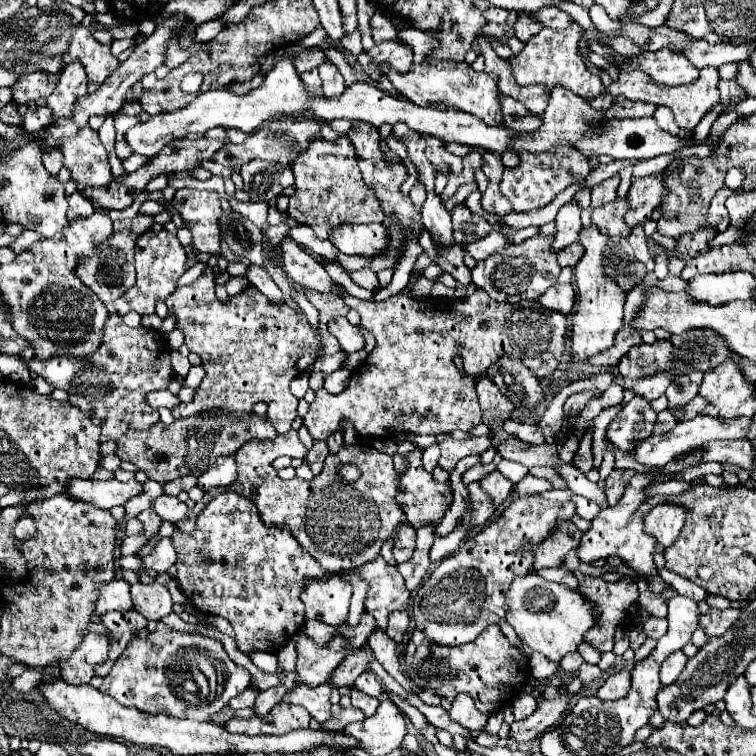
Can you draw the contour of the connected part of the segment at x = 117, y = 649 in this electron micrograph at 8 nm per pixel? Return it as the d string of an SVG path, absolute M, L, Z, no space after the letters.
M130 610L130 612L106 612L106 616L102 616L100 622L112 634L108 660L94 668L94 676L104 678L104 676L108 676L112 664L116 664L118 656L122 654L122 650L126 648L130 638L134 638L134 632L140 630L140 628L146 628L146 618L142 614L138 614L136 610Z

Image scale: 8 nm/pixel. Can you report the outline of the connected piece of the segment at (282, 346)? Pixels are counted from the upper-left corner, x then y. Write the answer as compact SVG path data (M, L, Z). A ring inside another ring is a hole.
M206 268L196 282L176 288L176 292L166 298L166 306L170 312L174 312L176 306L185 344L190 352L196 352L202 358L206 376L190 402L180 402L172 408L172 416L188 418L198 412L226 406L234 416L246 418L252 412L252 406L262 400L268 404L266 418L274 424L276 432L288 432L298 406L298 398L290 394L290 382L306 372L318 358L340 350L338 340L326 332L326 324L334 316L346 316L350 310L340 298L340 290L320 294L316 290L302 288L302 292L308 302L320 310L316 330L308 324L304 312L298 312L288 304L274 304L252 284L238 296L230 296L226 302L220 302L214 294L210 268Z

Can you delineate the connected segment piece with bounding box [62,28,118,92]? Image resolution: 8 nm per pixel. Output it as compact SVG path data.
M84 28L76 30L80 34L76 34L70 44L68 50L62 56L62 62L80 62L84 64L84 70L88 74L88 90L96 92L96 88L100 88L100 84L104 84L104 80L118 68L118 60L116 56L112 56L110 52L110 44L100 44L96 42L96 38Z

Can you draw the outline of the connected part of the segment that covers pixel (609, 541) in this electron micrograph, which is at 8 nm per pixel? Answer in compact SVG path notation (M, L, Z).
M634 474L630 484L626 486L626 492L624 496L620 498L620 502L616 506L608 506L606 510L602 510L594 520L592 520L592 528L588 532L584 532L582 540L580 540L580 546L576 548L578 550L578 558L582 562L594 562L598 560L600 556L602 558L608 558L608 556L620 556L630 568L634 568L636 572L642 572L644 576L648 576L648 584L650 584L650 590L660 596L662 588L666 586L664 580L660 578L658 570L656 570L656 564L652 560L652 552L654 552L654 540L652 536L648 536L644 532L644 516L638 512L640 504L650 498L646 494L646 490L658 482L664 482L660 476L648 476L648 474Z

